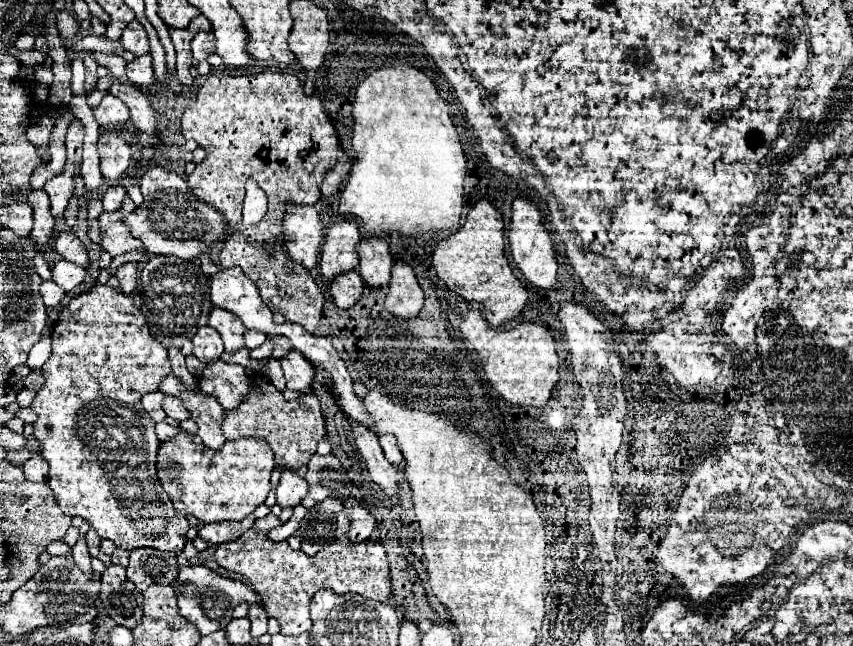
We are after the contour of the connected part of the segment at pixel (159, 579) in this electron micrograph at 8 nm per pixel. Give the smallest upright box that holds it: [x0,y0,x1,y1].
[126,547,178,591]

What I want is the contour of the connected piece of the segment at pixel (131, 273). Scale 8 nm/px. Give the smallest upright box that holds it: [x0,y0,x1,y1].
[116,263,138,293]

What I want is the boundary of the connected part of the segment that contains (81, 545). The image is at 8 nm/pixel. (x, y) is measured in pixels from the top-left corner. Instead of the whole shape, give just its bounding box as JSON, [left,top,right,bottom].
[72,537,98,579]

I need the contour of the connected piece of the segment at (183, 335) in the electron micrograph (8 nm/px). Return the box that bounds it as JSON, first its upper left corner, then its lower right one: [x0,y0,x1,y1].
[140,255,212,349]

